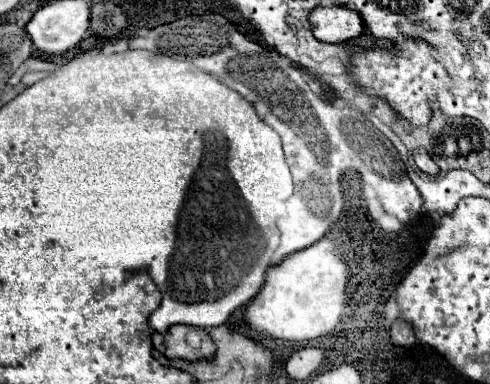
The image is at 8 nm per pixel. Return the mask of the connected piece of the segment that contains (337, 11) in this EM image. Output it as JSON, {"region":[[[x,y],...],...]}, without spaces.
{"region":[[[318,6],[310,12],[310,26],[322,42],[344,42],[356,38],[364,30],[360,14],[346,6]]]}

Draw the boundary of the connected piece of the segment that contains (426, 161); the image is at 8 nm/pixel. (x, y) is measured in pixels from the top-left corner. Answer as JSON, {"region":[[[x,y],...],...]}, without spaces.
{"region":[[[414,152],[414,162],[416,162],[416,166],[422,170],[422,172],[426,172],[426,174],[438,174],[440,170],[438,170],[438,166],[434,164],[434,160],[428,156],[428,152]]]}

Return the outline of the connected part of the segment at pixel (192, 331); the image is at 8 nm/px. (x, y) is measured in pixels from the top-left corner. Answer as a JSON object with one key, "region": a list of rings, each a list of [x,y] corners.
{"region":[[[176,324],[166,334],[152,334],[154,348],[160,350],[168,358],[186,358],[186,360],[202,360],[214,356],[214,342],[206,334],[206,330]]]}

